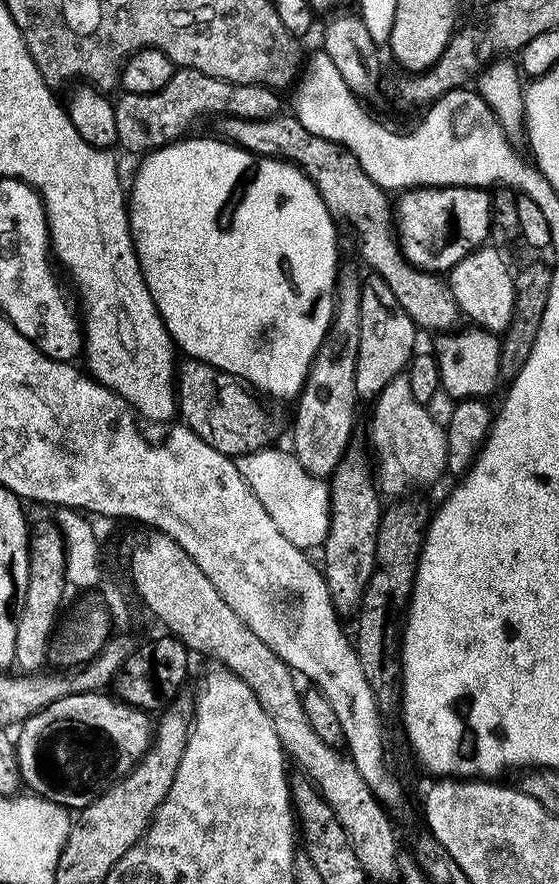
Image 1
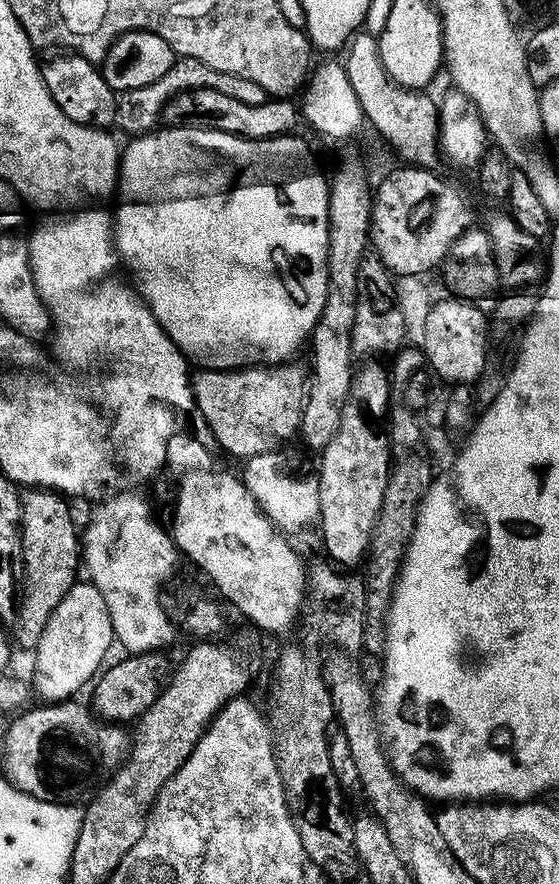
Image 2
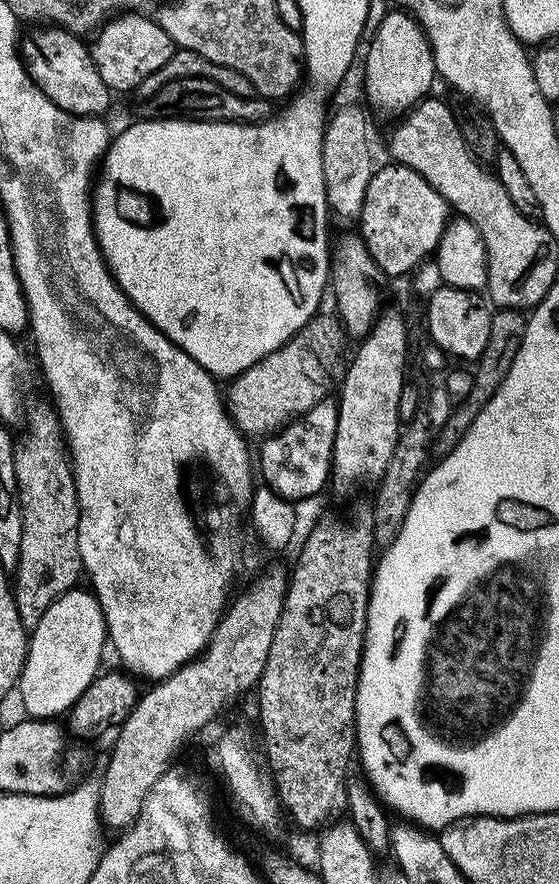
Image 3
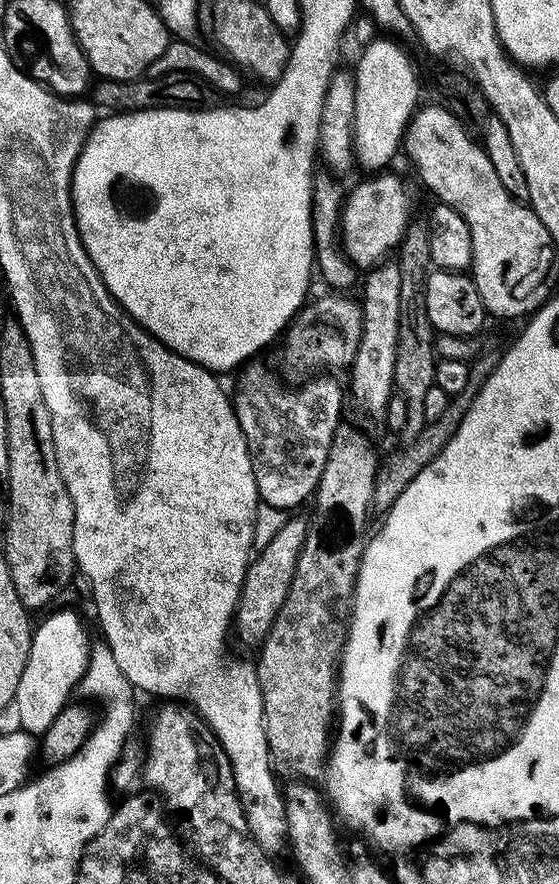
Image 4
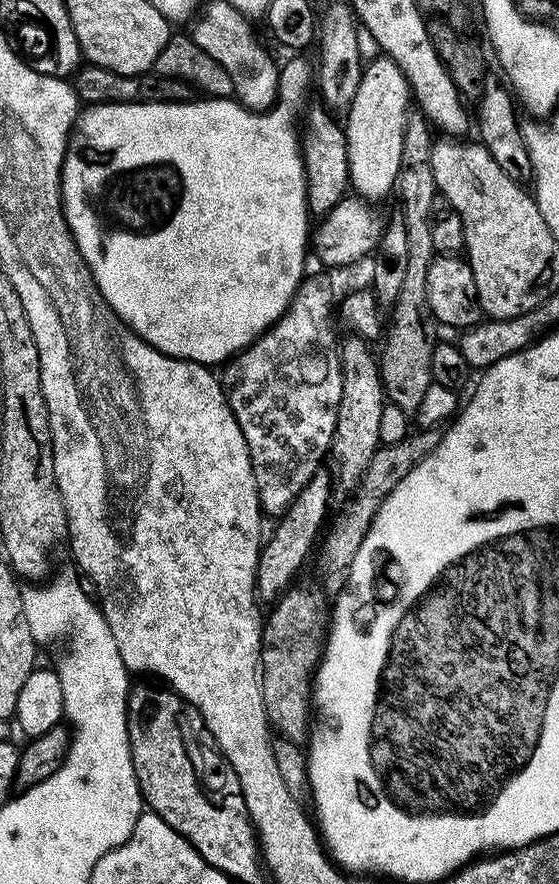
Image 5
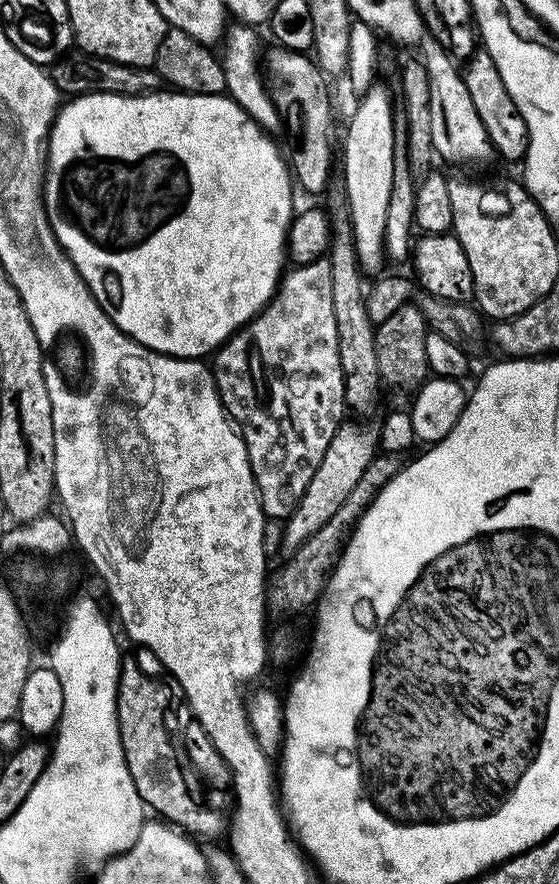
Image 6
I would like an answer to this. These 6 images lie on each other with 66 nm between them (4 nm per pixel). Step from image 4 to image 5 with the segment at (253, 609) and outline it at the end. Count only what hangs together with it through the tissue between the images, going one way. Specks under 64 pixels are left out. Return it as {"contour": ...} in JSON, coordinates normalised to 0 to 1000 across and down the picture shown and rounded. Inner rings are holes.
{"contour":[[[574,532],[562,535],[556,545],[537,555],[530,567],[492,589],[494,603],[488,604],[487,611],[470,612],[458,646],[458,669],[470,678],[474,674],[481,681],[492,680],[496,675],[515,669],[528,657],[522,655],[528,654],[530,646],[542,640],[544,632],[549,629],[553,632],[560,628],[562,617],[589,587],[587,564],[592,563],[594,557],[587,553],[583,534]]]}

